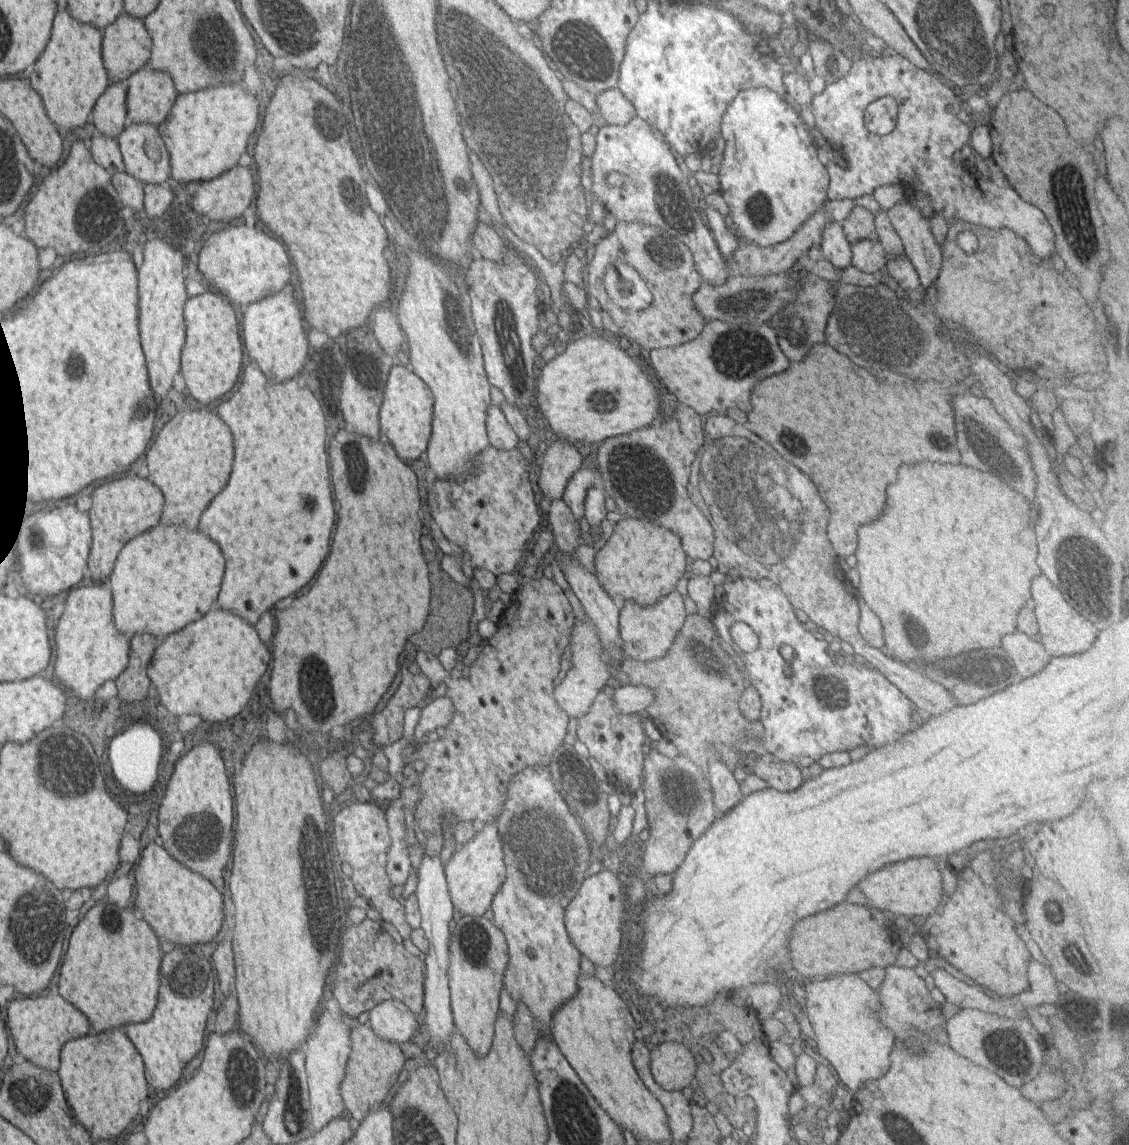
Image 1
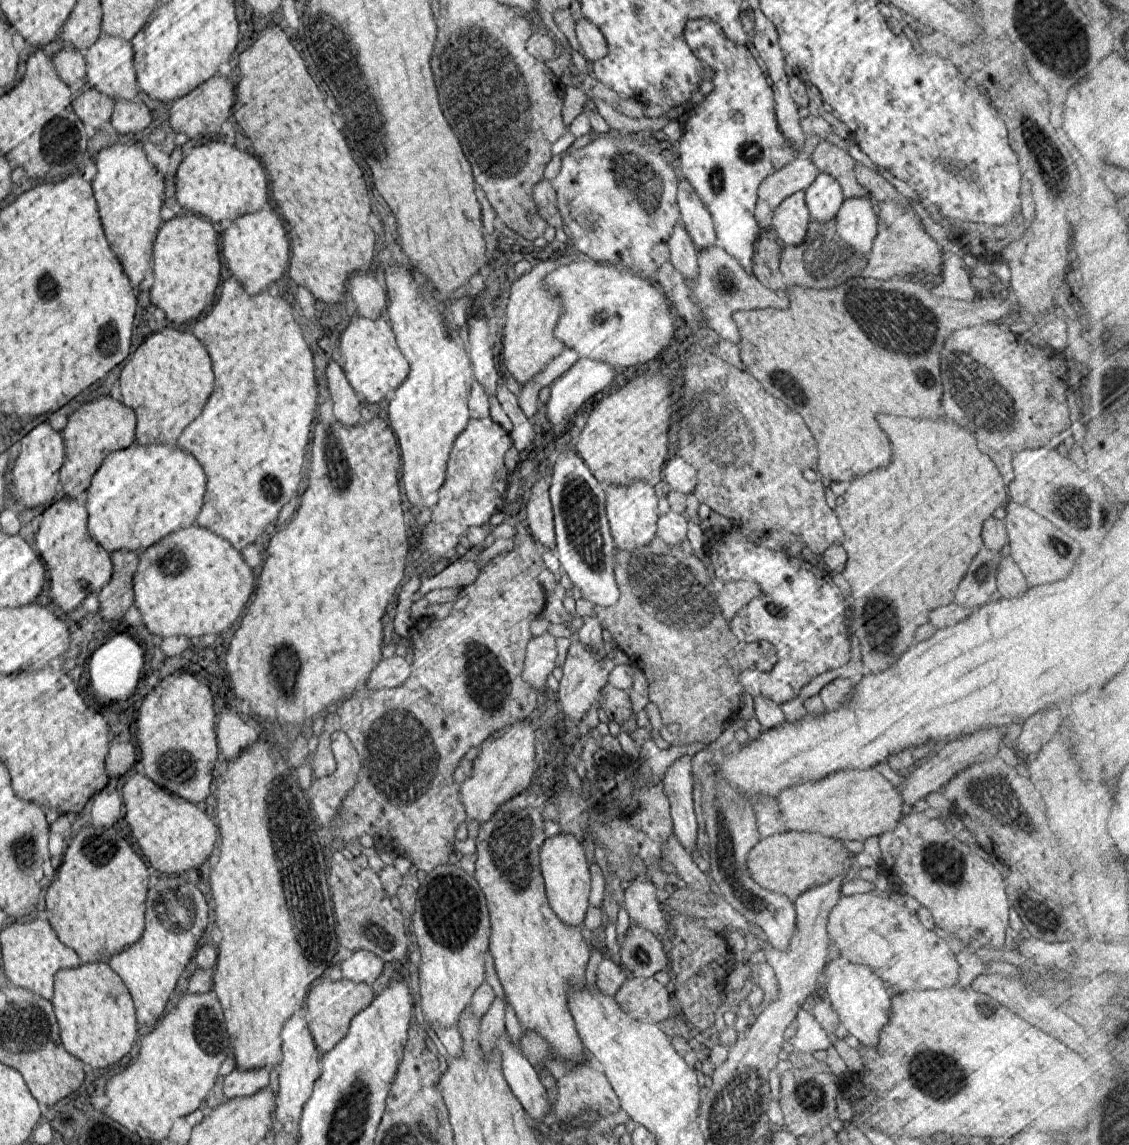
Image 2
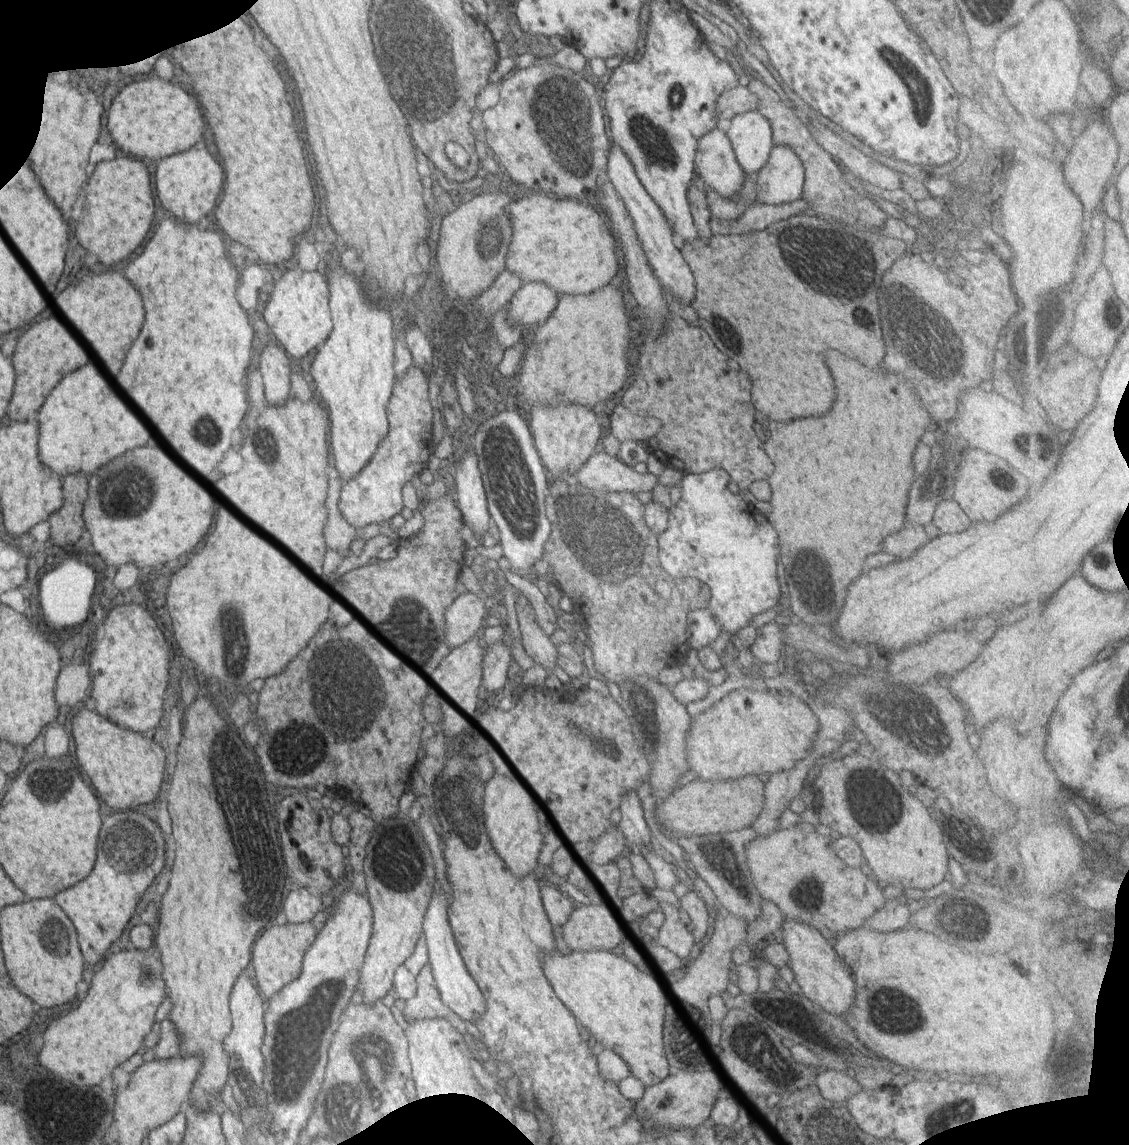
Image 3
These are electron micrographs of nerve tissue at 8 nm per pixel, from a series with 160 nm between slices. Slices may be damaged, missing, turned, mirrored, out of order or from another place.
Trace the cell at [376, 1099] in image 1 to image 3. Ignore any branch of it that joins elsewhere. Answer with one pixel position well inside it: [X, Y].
[277, 956]

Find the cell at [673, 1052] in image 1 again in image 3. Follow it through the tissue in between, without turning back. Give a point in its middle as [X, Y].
[593, 927]

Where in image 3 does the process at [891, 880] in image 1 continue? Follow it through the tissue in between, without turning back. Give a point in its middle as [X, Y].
[749, 733]

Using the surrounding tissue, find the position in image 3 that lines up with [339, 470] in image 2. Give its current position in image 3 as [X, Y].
[267, 422]

